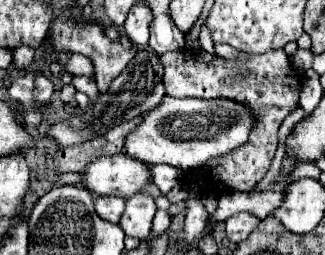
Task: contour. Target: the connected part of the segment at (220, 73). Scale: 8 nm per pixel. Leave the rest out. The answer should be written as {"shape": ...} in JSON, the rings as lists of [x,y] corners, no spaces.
{"shape":[[[182,48],[174,52],[164,52],[160,56],[160,62],[164,66],[162,82],[164,82],[168,96],[174,96],[174,98],[186,98],[186,96],[230,98],[234,102],[248,106],[252,116],[256,118],[256,124],[252,126],[252,132],[246,144],[242,144],[234,152],[208,160],[204,166],[192,172],[186,172],[184,182],[198,186],[202,194],[208,194],[208,186],[204,184],[222,184],[222,188],[242,190],[242,192],[252,190],[270,168],[270,162],[278,148],[280,124],[292,110],[298,108],[304,74],[294,68],[290,56],[284,50],[276,50],[268,54],[240,52],[236,60],[228,60],[228,58],[220,58],[214,52]]]}

